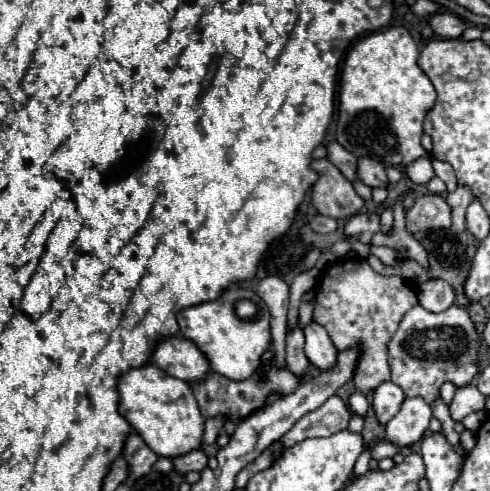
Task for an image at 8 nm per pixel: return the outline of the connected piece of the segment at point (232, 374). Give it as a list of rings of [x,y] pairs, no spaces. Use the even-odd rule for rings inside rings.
[[[230,286],[218,300],[204,302],[198,306],[184,308],[176,314],[180,324],[180,334],[192,340],[208,358],[210,368],[230,380],[248,380],[254,376],[262,364],[262,354],[272,346],[270,336],[270,312],[266,304],[252,292],[238,286]],[[238,300],[252,300],[258,306],[258,314],[250,320],[242,320],[236,314]]]

